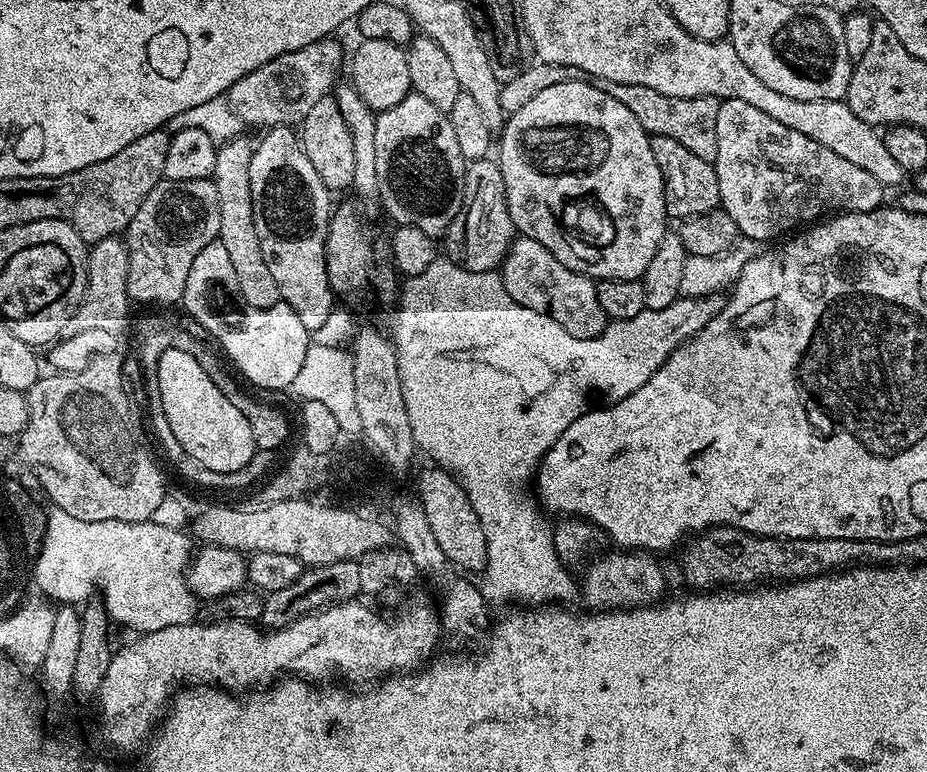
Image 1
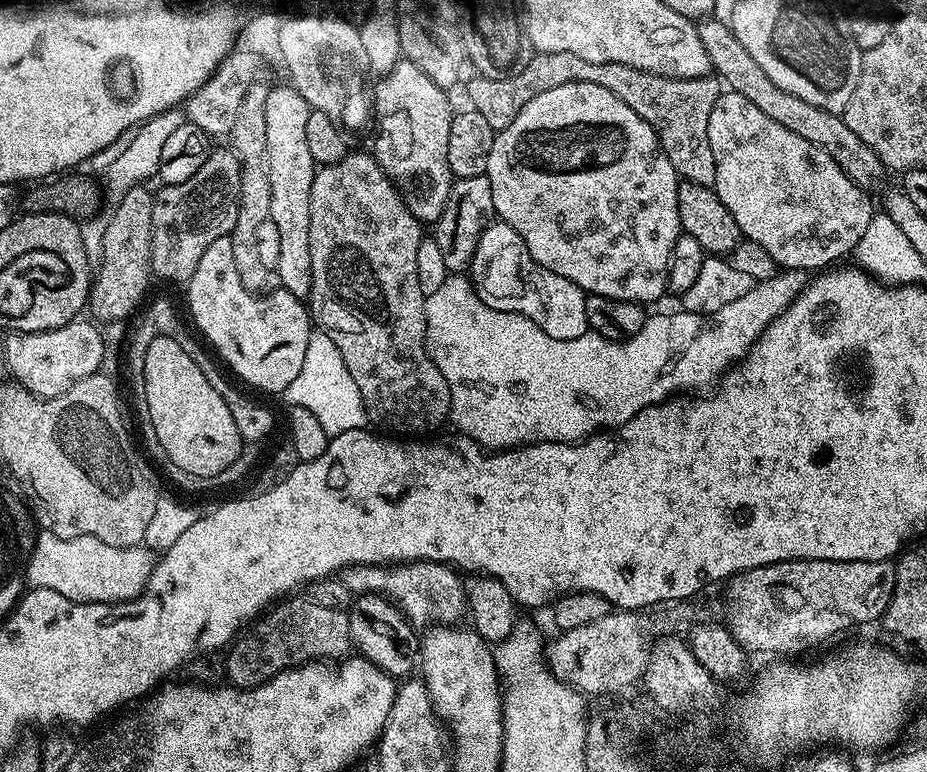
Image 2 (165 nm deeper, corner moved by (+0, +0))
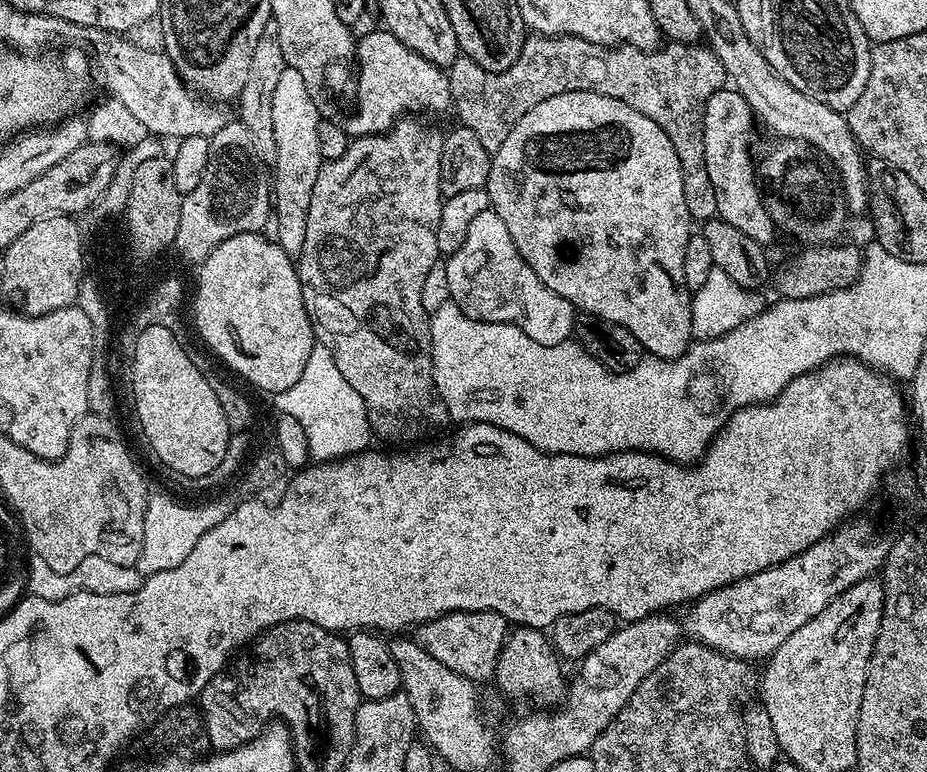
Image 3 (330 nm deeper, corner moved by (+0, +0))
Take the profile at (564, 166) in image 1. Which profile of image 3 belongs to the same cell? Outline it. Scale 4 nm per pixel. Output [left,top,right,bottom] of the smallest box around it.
[487,92,694,360]

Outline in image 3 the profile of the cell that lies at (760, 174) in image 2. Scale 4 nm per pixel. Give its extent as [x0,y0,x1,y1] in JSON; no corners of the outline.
[704,86,778,246]

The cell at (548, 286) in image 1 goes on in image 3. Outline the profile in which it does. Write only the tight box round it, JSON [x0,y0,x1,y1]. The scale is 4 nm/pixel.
[446,210,577,346]

